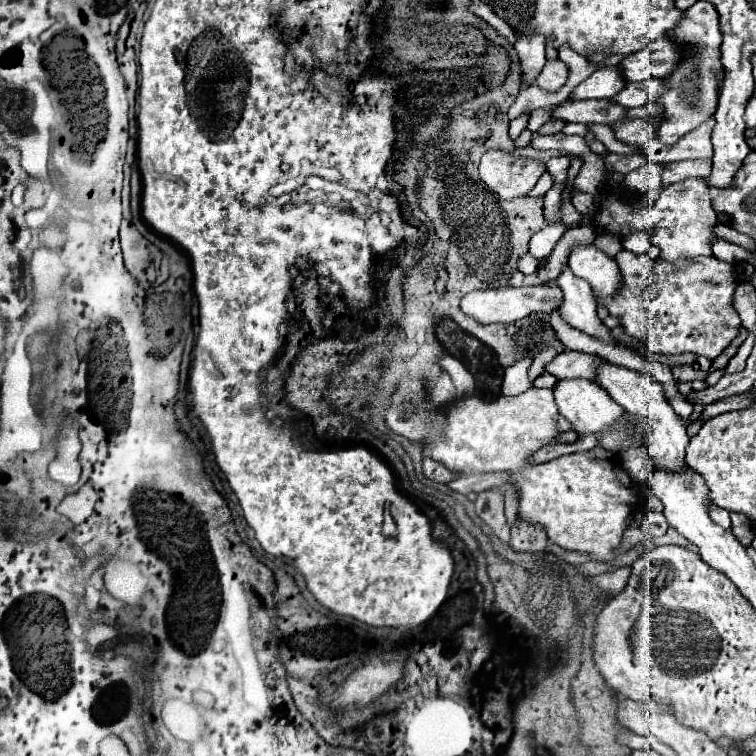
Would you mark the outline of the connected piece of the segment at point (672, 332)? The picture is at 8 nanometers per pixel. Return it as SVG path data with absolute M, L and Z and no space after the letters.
M622 250L614 260L622 272L622 292L614 298L596 296L596 300L604 304L610 314L620 316L626 334L642 340L650 352L694 352L714 360L732 342L732 336L738 334L740 318L732 308L732 294L740 278L732 264L712 258L678 270L660 258L652 262L646 254L636 256L628 250Z

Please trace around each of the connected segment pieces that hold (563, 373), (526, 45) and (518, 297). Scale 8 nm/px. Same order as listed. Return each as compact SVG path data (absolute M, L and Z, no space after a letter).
M566 350L558 354L548 366L546 372L556 376L558 380L572 380L572 378L584 378L590 382L596 382L596 370L604 362L600 356L586 354L586 352L572 352Z
M518 34L514 48L518 50L522 62L522 82L534 84L536 76L542 72L546 58L544 58L544 36L542 34Z
M544 284L544 286L526 286L526 288L496 288L496 290L476 290L462 298L462 312L468 316L474 316L480 324L492 324L492 322L516 322L522 318L528 318L530 314L544 312L552 314L562 304L562 292L556 284Z

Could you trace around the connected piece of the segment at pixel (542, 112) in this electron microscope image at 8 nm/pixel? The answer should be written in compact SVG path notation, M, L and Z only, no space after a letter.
M556 105L533 110L530 114L527 128L535 133L543 124L551 119L551 112L555 107Z

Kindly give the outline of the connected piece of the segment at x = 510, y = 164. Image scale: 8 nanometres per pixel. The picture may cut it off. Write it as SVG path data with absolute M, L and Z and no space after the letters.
M492 148L480 160L480 178L504 200L526 196L538 178L544 174L546 164L534 158L522 158L504 150Z

